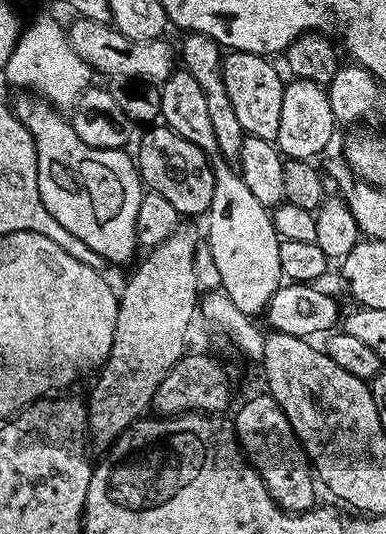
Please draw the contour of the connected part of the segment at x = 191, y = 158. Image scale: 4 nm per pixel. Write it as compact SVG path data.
M151 126L144 132L147 133L145 133L143 137L141 137L142 135L138 137L138 140L140 139L139 154L137 153L137 165L142 183L146 185L150 191L163 195L167 201L177 209L180 217L202 217L211 209L211 203L213 202L213 186L215 185L209 157L203 153L201 146L193 146L193 142L189 142L187 136L177 134L169 127Z

